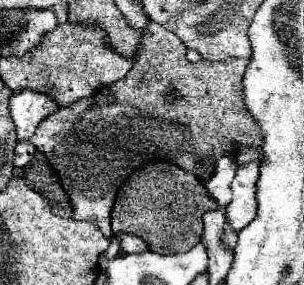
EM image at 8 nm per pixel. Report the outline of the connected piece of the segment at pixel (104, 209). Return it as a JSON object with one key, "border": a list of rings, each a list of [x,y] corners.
{"border":[[[148,22],[148,26],[144,28],[144,32],[142,32],[142,36],[140,36],[140,44],[138,44],[138,50],[136,50],[136,52],[138,52],[138,54],[136,54],[134,68],[126,74],[126,78],[122,78],[122,80],[118,80],[118,82],[114,82],[114,84],[104,86],[104,88],[108,88],[108,90],[112,92],[108,98],[98,98],[98,94],[96,94],[96,96],[90,96],[90,98],[82,98],[82,100],[78,100],[78,102],[74,102],[74,104],[70,104],[70,106],[66,106],[66,108],[58,108],[58,112],[50,114],[48,118],[44,118],[44,120],[40,122],[38,130],[36,130],[34,136],[30,138],[30,142],[48,158],[48,162],[52,164],[52,168],[58,172],[60,182],[62,182],[64,190],[66,190],[68,196],[70,196],[70,202],[72,202],[72,208],[74,208],[74,218],[76,218],[76,220],[88,220],[88,222],[96,224],[106,238],[112,238],[110,212],[112,212],[112,204],[114,204],[114,198],[116,198],[116,194],[118,194],[118,188],[128,180],[128,176],[130,176],[134,170],[142,168],[144,164],[148,164],[148,162],[152,162],[152,160],[166,160],[166,162],[176,164],[176,166],[184,168],[186,172],[198,176],[202,182],[206,182],[206,180],[210,180],[212,174],[200,174],[200,164],[204,164],[204,162],[216,164],[216,160],[220,160],[222,156],[236,156],[242,146],[260,146],[260,144],[262,144],[260,128],[258,128],[256,120],[246,112],[244,96],[242,96],[242,76],[244,76],[246,66],[248,66],[248,60],[246,60],[246,58],[228,58],[228,60],[224,60],[224,62],[200,60],[200,62],[194,62],[194,64],[192,64],[192,62],[188,62],[186,56],[184,56],[184,54],[186,54],[186,46],[184,46],[170,30],[166,30],[164,26],[160,26],[160,24],[156,24],[156,22]]]}

